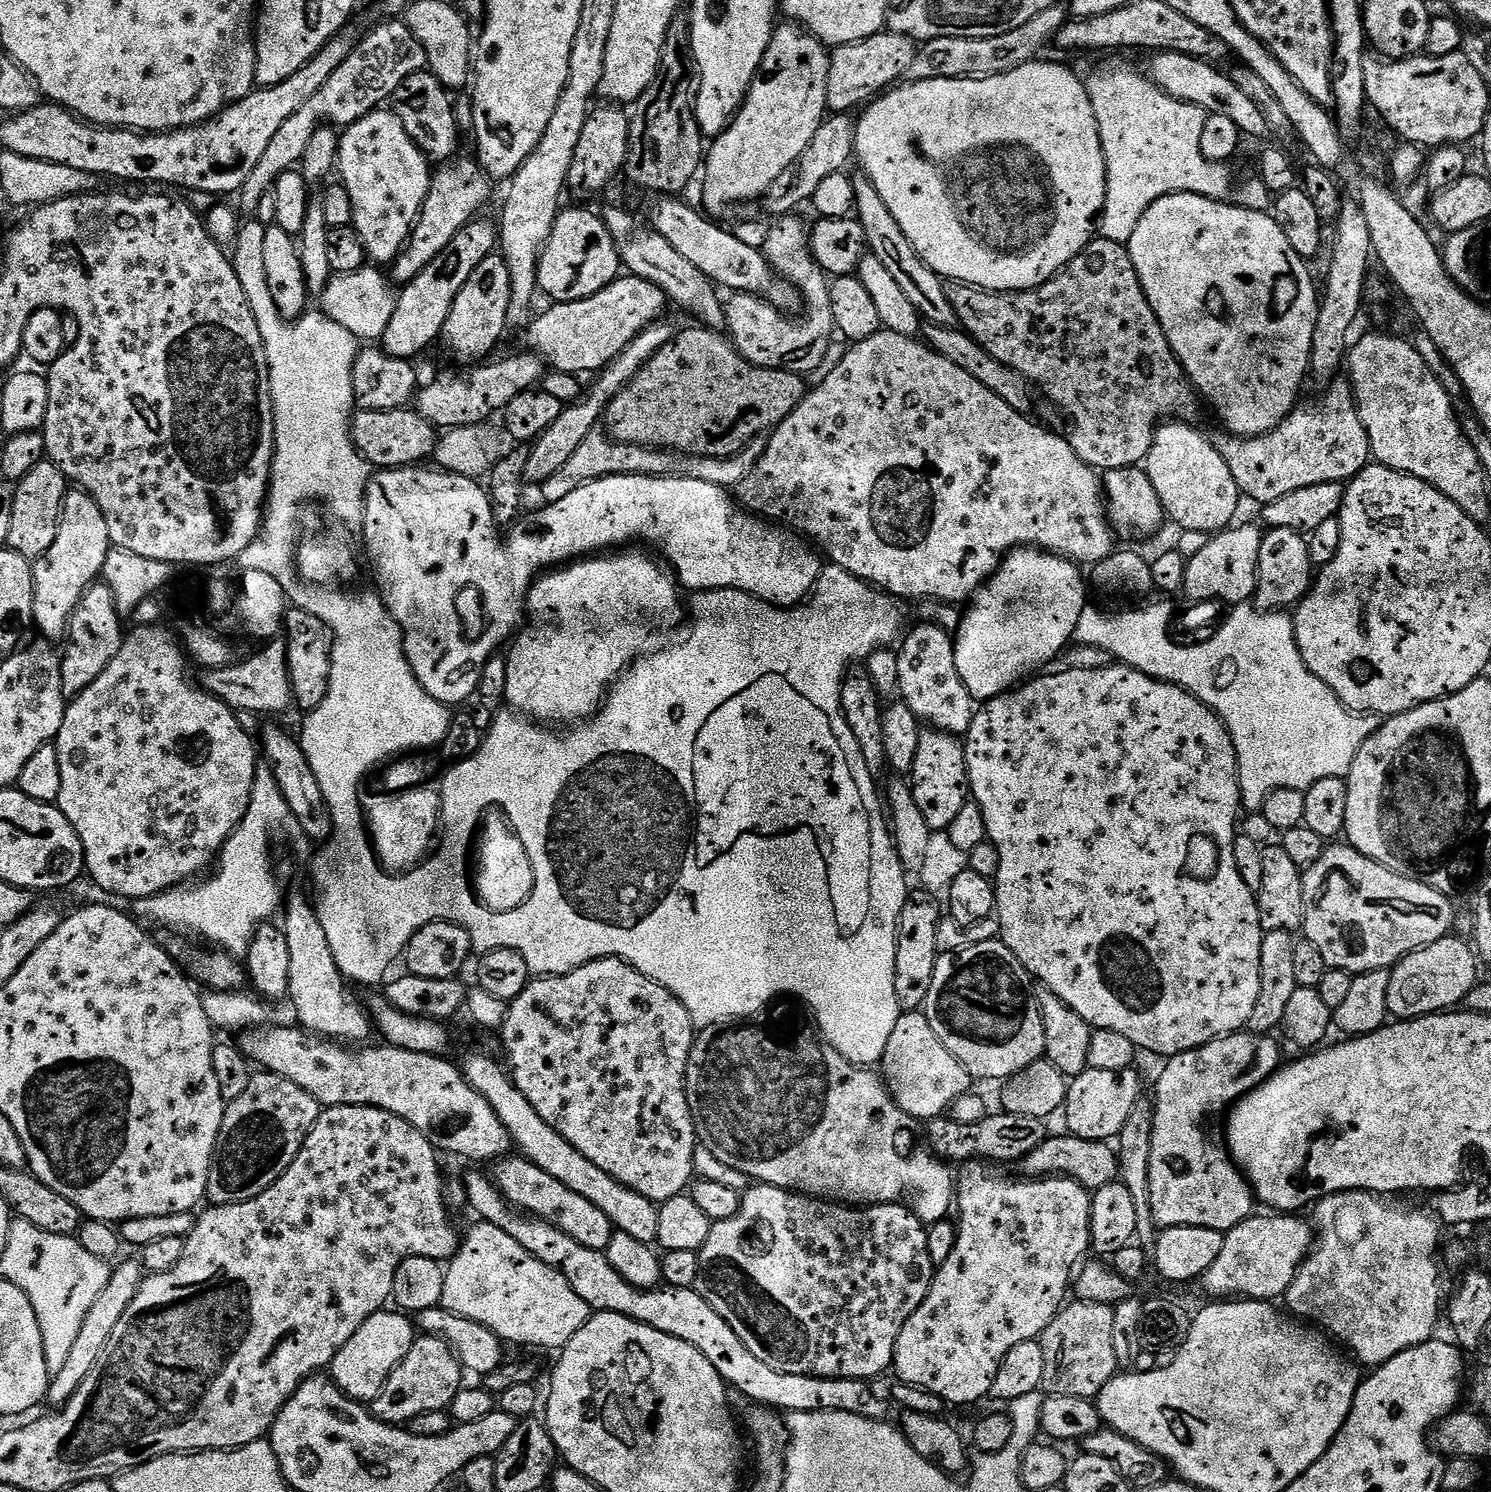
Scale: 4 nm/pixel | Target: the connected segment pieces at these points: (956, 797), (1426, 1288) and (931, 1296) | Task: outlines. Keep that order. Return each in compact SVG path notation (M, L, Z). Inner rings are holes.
M921 731L918 750L914 754L912 763L910 783L914 802L918 802L918 810L922 810L922 818L926 818L926 826L931 828L933 833L943 833L950 822L954 822L958 810L962 810L962 806L970 800L963 743L951 732Z
M1361 1190L1335 1192L1332 1196L1316 1201L1314 1247L1298 1270L1294 1282L1290 1282L1286 1293L1287 1311L1293 1317L1311 1322L1317 1329L1335 1338L1361 1365L1379 1366L1402 1350L1425 1344L1427 1340L1433 1339L1435 1332L1432 1331L1436 1323L1442 1320L1441 1222L1427 1207L1403 1208L1392 1200L1395 1199Z
M968 1162L959 1169L958 1179L954 1184L956 1191L954 1212L955 1215L960 1215L960 1220L955 1221L956 1241L946 1258L946 1262L942 1262L935 1269L932 1285L922 1302L922 1306L918 1306L918 1310L914 1310L914 1314L910 1314L910 1318L902 1326L902 1334L898 1334L898 1342L892 1359L894 1372L900 1375L897 1377L903 1383L917 1384L920 1388L929 1388L934 1394L938 1394L938 1398L942 1398L945 1405L948 1406L952 1406L952 1404L976 1404L983 1396L987 1397L991 1393L994 1374L998 1374L998 1366L1002 1366L1002 1358L1006 1358L1006 1354L1010 1354L1010 1350L1014 1350L1014 1346L1018 1346L1018 1342L1040 1339L1040 1336L1046 1330L1046 1326L1050 1326L1050 1322L1069 1299L1070 1289L1074 1284L1074 1273L1081 1261L1085 1259L1083 1256L1092 1248L1092 1235L1090 1234L1092 1197L1088 1189L1083 1188L1077 1180L1070 1180L1067 1176L1011 1180L1008 1176L999 1176L992 1168L995 1167L984 1162Z

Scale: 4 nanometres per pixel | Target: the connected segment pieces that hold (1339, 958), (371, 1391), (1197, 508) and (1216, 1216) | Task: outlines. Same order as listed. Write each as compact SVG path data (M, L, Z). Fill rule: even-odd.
M1340 842L1325 847L1314 866L1303 869L1306 918L1302 936L1318 946L1329 968L1353 974L1391 969L1406 954L1453 931L1449 897L1366 858L1347 842L1336 843Z
M381 1310L374 1313L358 1330L354 1330L354 1338L338 1350L330 1365L330 1379L347 1394L351 1400L371 1402L378 1398L382 1386L390 1378L390 1374L406 1358L410 1346L416 1341L418 1332L413 1321L399 1310Z
M1164 422L1161 423L1160 427L1156 430L1156 437L1152 443L1152 448L1148 452L1148 459L1146 461L1146 471L1150 482L1154 482L1154 490L1158 490L1158 498L1162 502L1164 507L1164 515L1169 521L1172 520L1176 524L1181 524L1188 532L1208 532L1204 534L1215 534L1217 532L1223 532L1225 528L1229 527L1237 519L1236 511L1240 508L1240 500L1242 501L1242 493L1234 482L1234 474L1230 474L1230 466L1222 458L1222 454L1218 454L1218 450L1212 444L1211 439L1207 435L1203 436L1198 429L1192 428L1191 423L1188 422Z
M1241 1030L1238 1032L1231 1032L1228 1036L1220 1036L1216 1040L1206 1042L1202 1046L1198 1046L1194 1050L1186 1050L1182 1054L1171 1057L1167 1061L1168 1064L1160 1072L1160 1077L1156 1080L1156 1096L1154 1095L1154 1111L1152 1113L1152 1149L1150 1150L1150 1206L1152 1207L1152 1221L1156 1223L1157 1229L1163 1230L1166 1228L1173 1228L1174 1226L1202 1226L1210 1230L1218 1230L1226 1233L1234 1226L1238 1226L1242 1221L1247 1220L1249 1216L1253 1215L1254 1208L1254 1193L1252 1185L1245 1179L1243 1172L1232 1163L1229 1153L1223 1147L1220 1148L1211 1140L1210 1137L1204 1133L1204 1119L1207 1118L1211 1112L1223 1113L1225 1109L1236 1103L1240 1097L1245 1096L1248 1092L1263 1084L1265 1080L1269 1080L1276 1069L1281 1067L1282 1059L1280 1060L1280 1048L1272 1041L1273 1037L1268 1034L1261 1034L1259 1032L1249 1032Z

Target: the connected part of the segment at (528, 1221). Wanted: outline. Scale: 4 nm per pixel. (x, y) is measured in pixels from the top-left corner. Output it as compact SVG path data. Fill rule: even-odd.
M480 1172L463 1173L464 1189L468 1199L467 1207L473 1208L479 1219L498 1226L498 1230L506 1230L522 1250L526 1250L538 1262L558 1270L574 1286L578 1298L586 1302L593 1313L613 1312L622 1314L631 1320L642 1322L654 1330L662 1330L662 1334L670 1334L674 1338L682 1338L682 1342L690 1342L718 1370L725 1384L736 1388L752 1402L779 1410L784 1414L793 1412L849 1412L862 1418L887 1421L889 1401L872 1393L873 1385L866 1380L850 1378L822 1378L821 1376L803 1376L802 1374L782 1374L782 1370L774 1370L774 1366L766 1366L766 1362L750 1354L746 1350L746 1342L730 1330L726 1318L697 1294L695 1287L669 1288L636 1288L614 1266L610 1266L607 1255L598 1250L590 1250L590 1246L582 1246L582 1242L574 1242L562 1230L545 1220L537 1220L527 1214L521 1214L513 1208L501 1192L498 1191L491 1175L483 1176Z

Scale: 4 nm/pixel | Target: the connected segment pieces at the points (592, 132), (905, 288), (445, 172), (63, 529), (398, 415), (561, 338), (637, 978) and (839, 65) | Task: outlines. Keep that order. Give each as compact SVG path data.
M593 107L586 118L586 124L579 135L578 146L574 149L573 162L570 163L567 191L581 192L588 196L600 192L628 163L628 139L630 138L630 116L623 107Z
M863 174L852 176L852 186L854 188L854 198L856 199L854 216L855 219L860 221L864 231L867 251L876 256L878 262L882 262L882 266L886 266L886 270L890 270L891 276L898 281L898 286L902 286L902 294L906 294L906 298L910 298L910 302L914 302L914 306L920 311L921 317L927 323L955 325L957 323L956 311L952 309L950 298L946 298L945 281L933 268L926 266L926 262L914 250L910 238L906 238L906 234L902 234L902 226L898 226L898 222L894 222L894 214L890 214L890 210L886 210L886 202L882 202L882 194L878 194L878 190L874 190L872 181Z
M471 155L463 156L441 163L433 171L430 190L426 194L426 202L422 206L420 217L412 227L408 243L390 265L390 280L393 285L403 286L418 278L424 267L434 262L434 258L438 258L438 254L442 254L446 246L450 246L450 238L454 238L454 234L458 234L466 225L471 224L479 213L476 211L487 202L488 195L494 187L493 181Z
M69 491L64 498L64 509L60 515L58 538L54 546L43 556L43 562L33 563L34 574L34 614L32 623L35 631L40 631L45 641L64 640L68 623L72 621L74 610L86 594L86 590L101 579L103 563L113 549L110 530L106 530L106 518L98 510L98 502L90 498L88 492Z
M395 408L394 410L357 411L352 417L352 441L360 455L369 465L377 469L406 468L419 465L433 455L438 439L437 429L415 410Z
M631 274L621 275L598 294L578 302L553 303L540 317L528 324L527 347L543 358L555 371L583 374L599 373L642 330L657 323L670 301L654 282L646 282Z
M615 958L592 960L581 968L567 972L565 976L542 976L529 979L522 994L518 994L518 998L508 1005L508 1017L504 1023L502 1035L504 1035L504 1052L508 1055L506 1064L516 1088L526 1096L530 1106L545 1119L550 1127L570 1142L570 1145L580 1150L599 1169L612 1175L630 1190L638 1191L655 1202L663 1202L671 1196L683 1193L693 1183L692 1163L698 1141L684 1089L684 1075L688 1065L688 1055L692 1049L694 1029L686 1006L682 1006L682 1002L678 1002L678 998L674 998L674 994L670 994L666 986L646 978L646 974L633 968L627 960Z
M883 31L876 36L866 38L857 44L841 44L831 53L830 74L828 75L828 112L832 114L848 114L861 106L877 99L885 90L891 89L898 81L901 81L910 68L910 62L916 57L917 41L909 36L903 36L897 32Z

